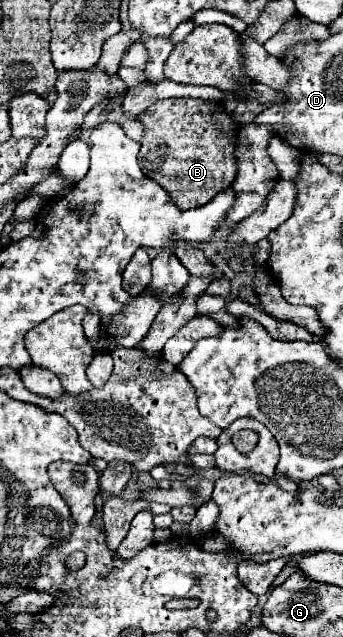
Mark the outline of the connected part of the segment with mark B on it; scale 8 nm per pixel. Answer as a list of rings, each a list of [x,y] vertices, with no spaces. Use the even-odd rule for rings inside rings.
[[[190,97],[162,99],[140,115],[140,123],[146,133],[138,155],[138,165],[146,177],[154,179],[168,191],[178,209],[186,211],[202,207],[234,181],[238,123],[226,113],[222,103],[204,103],[204,99]]]

